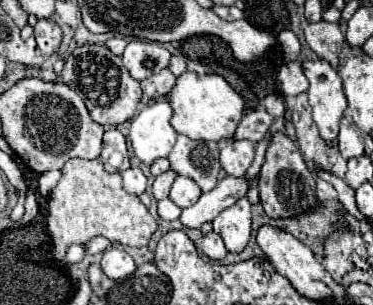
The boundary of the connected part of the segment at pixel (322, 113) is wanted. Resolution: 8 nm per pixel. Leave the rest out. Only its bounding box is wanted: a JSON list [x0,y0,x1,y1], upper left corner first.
[302,58,346,144]

